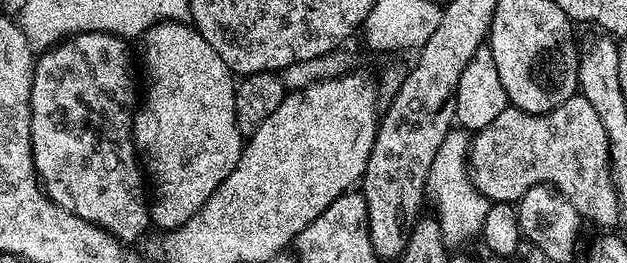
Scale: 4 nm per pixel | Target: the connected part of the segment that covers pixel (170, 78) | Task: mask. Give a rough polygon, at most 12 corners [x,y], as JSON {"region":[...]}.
{"region":[[186,23],[143,33],[135,150],[170,230],[241,158],[237,80]]}

